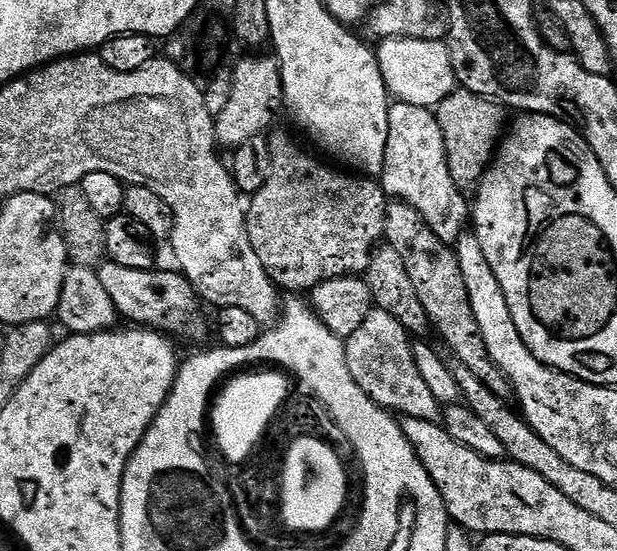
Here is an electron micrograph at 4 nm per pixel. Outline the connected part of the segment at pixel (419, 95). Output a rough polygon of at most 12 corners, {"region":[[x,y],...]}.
{"region":[[388,39],[395,102],[433,110],[456,88],[445,40]]}

